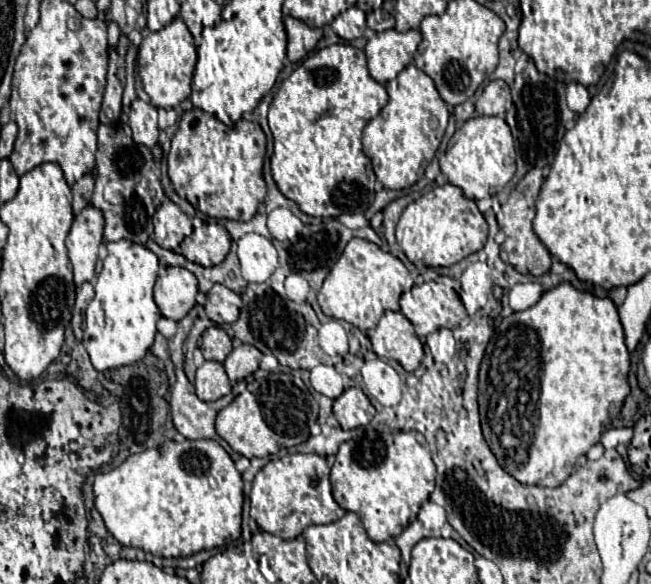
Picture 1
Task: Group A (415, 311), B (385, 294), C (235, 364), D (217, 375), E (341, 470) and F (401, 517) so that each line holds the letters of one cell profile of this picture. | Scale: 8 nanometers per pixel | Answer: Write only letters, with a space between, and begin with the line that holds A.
A
B
C
D
E F

